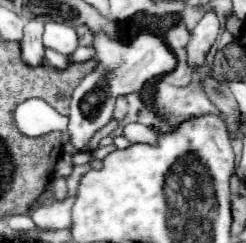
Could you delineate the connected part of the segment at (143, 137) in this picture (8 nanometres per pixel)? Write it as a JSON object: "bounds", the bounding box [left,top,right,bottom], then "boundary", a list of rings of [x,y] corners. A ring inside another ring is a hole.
{"bounds":[124,123,156,143],"boundary":[[[130,123],[124,127],[124,137],[130,143],[154,143],[156,135],[152,133],[150,127],[144,127],[140,123]]]}

